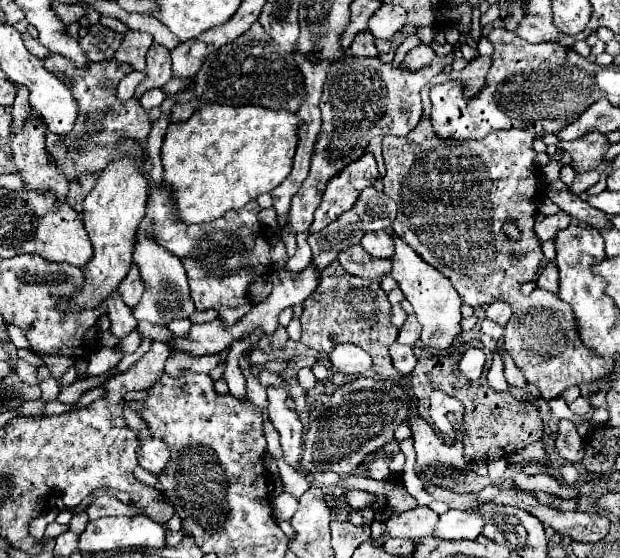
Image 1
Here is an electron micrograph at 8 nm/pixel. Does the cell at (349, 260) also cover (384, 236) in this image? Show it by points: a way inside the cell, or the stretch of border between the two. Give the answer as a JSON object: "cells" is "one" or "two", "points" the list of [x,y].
{"cells":"two","points":[[360,245],[369,254],[371,254],[373,258],[391,259]]}

